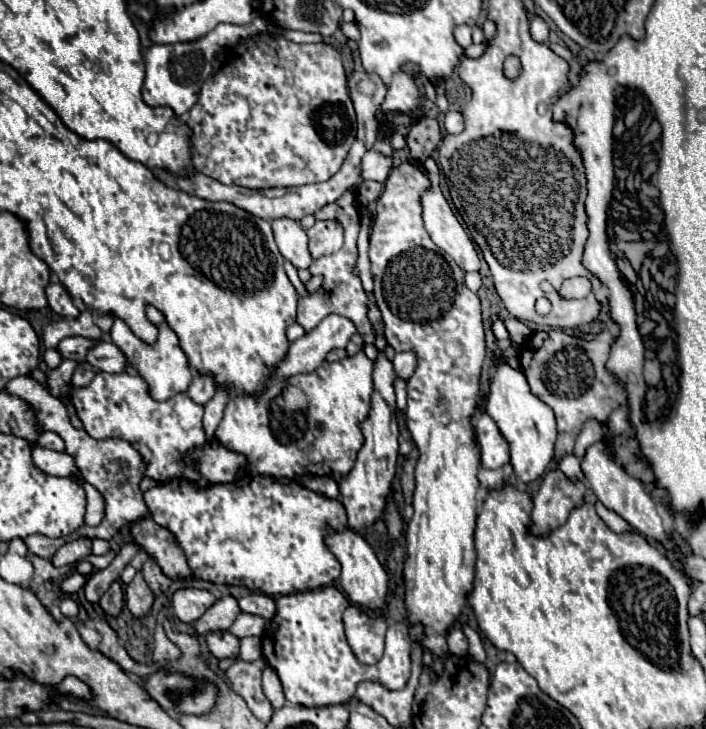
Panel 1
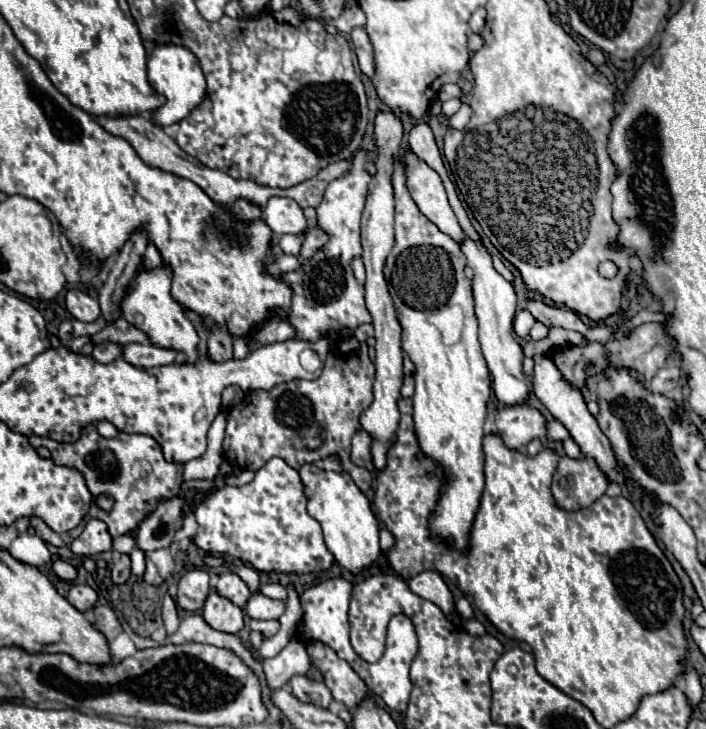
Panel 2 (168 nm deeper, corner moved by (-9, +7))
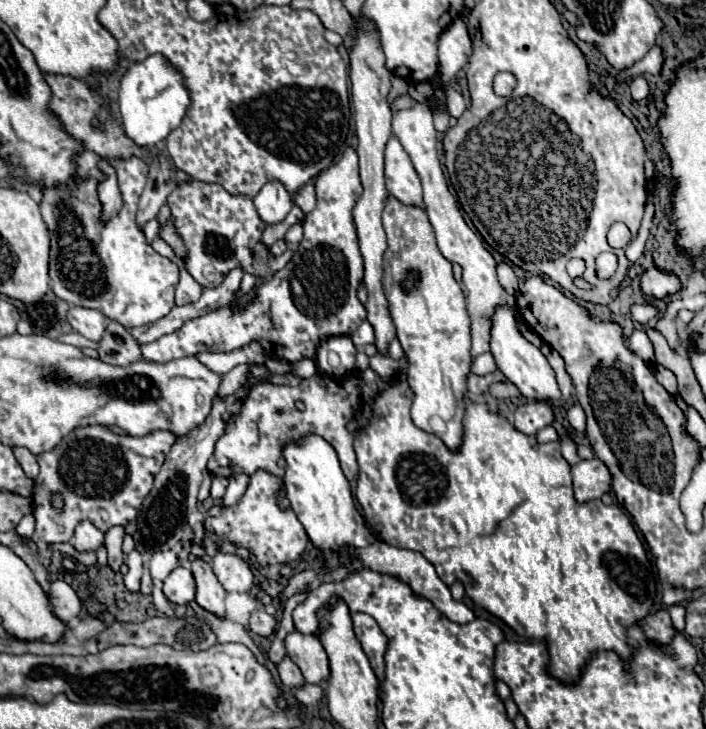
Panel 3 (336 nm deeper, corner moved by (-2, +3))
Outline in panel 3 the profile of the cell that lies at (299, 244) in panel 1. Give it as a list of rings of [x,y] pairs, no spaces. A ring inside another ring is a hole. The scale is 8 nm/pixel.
[[[278,180],[266,182],[252,200],[260,218],[266,224],[278,224],[280,220],[286,218],[286,212],[290,212],[292,208],[292,196]]]

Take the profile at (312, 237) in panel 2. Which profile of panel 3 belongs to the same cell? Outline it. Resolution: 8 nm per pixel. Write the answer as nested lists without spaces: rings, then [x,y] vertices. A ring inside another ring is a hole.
[[[188,180],[180,182],[170,192],[166,204],[170,208],[170,220],[188,252],[184,268],[204,288],[216,288],[222,284],[232,268],[242,268],[246,274],[264,278],[276,274],[290,262],[292,250],[272,256],[268,246],[262,242],[264,222],[260,220],[250,196],[230,194],[220,184]]]

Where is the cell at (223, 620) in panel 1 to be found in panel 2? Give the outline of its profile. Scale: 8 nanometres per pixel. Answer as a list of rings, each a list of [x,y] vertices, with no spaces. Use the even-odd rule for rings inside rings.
[[[221,574],[221,576],[217,576],[217,580],[215,580],[215,590],[217,590],[223,598],[231,600],[231,602],[233,602],[235,606],[239,606],[239,608],[243,608],[243,606],[247,604],[249,596],[251,596],[247,584],[245,584],[237,574]]]

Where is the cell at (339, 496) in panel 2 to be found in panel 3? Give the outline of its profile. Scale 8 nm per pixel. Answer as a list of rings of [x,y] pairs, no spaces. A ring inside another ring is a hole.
[[[316,434],[300,436],[298,440],[282,446],[282,458],[286,460],[284,486],[290,506],[316,548],[322,552],[342,552],[354,546],[370,546],[376,542],[354,506],[350,484],[340,468],[334,448],[326,440]]]

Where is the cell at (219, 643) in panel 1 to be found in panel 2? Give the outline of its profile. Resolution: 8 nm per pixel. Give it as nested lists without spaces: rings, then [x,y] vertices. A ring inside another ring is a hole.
[[[215,590],[209,594],[209,598],[205,602],[203,618],[211,628],[215,628],[219,632],[227,632],[227,634],[237,634],[245,626],[243,610],[237,608],[235,604],[229,604],[229,600],[219,596]]]

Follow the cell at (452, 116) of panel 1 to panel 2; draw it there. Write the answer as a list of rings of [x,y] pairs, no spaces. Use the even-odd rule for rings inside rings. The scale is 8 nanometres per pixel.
[[[463,104],[463,106],[459,108],[459,112],[449,118],[449,126],[455,128],[455,130],[461,130],[461,128],[467,126],[469,118],[471,118],[471,106],[469,106],[469,104]]]

